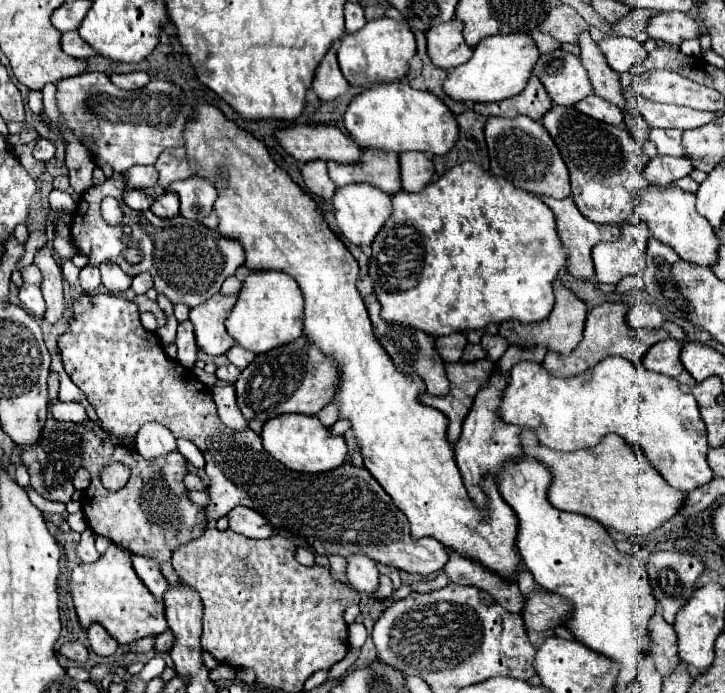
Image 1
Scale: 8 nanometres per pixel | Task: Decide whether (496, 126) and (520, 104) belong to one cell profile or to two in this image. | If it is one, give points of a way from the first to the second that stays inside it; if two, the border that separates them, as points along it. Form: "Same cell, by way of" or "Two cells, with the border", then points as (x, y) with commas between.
Two cells, with the border (488, 118), (492, 116), (515, 118), (519, 115), (526, 115), (531, 119), (535, 119), (535, 121), (540, 121)

